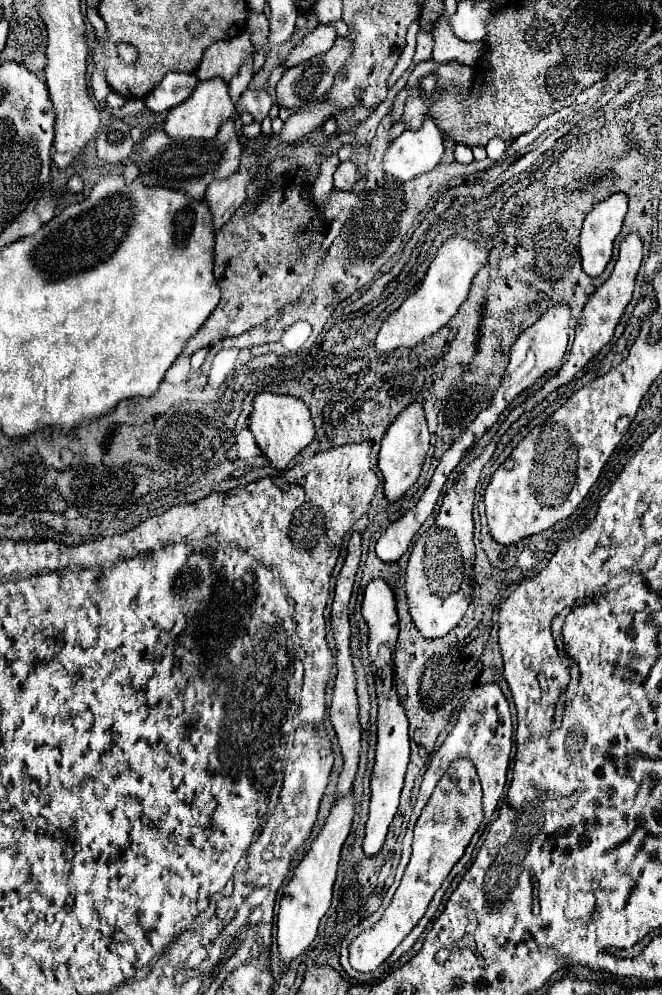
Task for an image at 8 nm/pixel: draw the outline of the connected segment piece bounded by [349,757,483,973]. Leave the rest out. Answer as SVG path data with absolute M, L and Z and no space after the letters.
M465 757L455 759L441 777L439 785L431 795L431 801L427 803L415 825L413 853L403 873L401 885L393 895L391 905L385 909L385 915L371 929L365 929L349 945L349 963L353 969L363 973L375 971L403 941L403 937L419 923L419 919L427 911L429 901L433 899L433 893L441 887L453 865L461 859L473 833L479 829L481 819L483 819L481 783L475 765L471 763L471 759Z

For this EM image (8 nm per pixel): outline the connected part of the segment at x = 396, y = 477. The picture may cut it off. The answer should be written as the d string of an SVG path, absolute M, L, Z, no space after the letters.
M413 401L393 419L381 441L379 469L385 477L385 497L389 501L397 501L417 481L427 451L429 451L429 431L425 423L425 413L421 403Z

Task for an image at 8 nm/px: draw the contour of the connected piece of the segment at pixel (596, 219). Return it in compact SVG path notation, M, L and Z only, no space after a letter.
M613 193L585 215L579 237L579 255L581 267L589 277L599 277L609 263L613 241L621 231L625 213L627 195Z

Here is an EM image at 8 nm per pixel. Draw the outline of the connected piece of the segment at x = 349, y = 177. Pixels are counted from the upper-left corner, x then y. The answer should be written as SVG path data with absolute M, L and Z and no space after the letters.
M341 161L335 171L335 189L349 191L359 179L359 169L353 161Z

